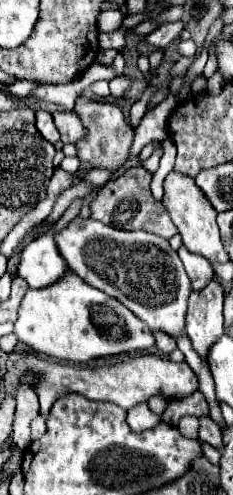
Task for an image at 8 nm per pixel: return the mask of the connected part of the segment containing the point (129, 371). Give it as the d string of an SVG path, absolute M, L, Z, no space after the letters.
M20 353L26 369L30 373L40 373L40 385L34 389L40 399L40 413L46 417L52 403L66 395L66 393L80 393L92 401L110 401L116 403L122 409L130 409L138 403L146 403L152 395L164 395L164 397L186 397L198 389L198 381L194 371L188 367L188 363L174 363L170 359L158 357L158 355L138 355L130 357L128 361L112 363L112 365L100 365L100 367L80 367L80 365L62 365L62 363L50 363L46 359L38 359L34 353Z

